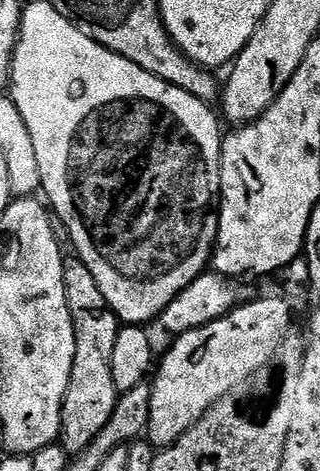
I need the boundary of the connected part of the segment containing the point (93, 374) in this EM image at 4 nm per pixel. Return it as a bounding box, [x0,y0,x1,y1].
[61,255,121,455]

